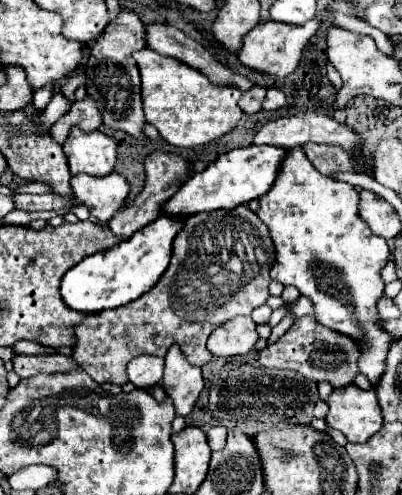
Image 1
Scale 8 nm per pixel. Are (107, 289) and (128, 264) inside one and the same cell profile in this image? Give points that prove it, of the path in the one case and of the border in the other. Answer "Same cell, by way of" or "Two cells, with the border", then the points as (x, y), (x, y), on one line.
Same cell, by way of (114, 285)

